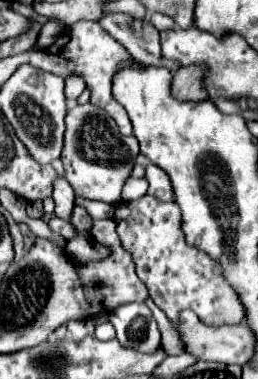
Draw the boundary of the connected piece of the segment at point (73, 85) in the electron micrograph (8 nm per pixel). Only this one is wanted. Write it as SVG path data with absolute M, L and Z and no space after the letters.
M71 76L65 80L65 96L67 100L76 100L85 90L86 85L84 80L78 76Z

